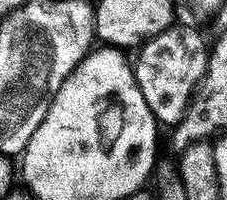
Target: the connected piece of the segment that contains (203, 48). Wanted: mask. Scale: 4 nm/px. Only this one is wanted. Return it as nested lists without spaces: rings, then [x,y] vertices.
[[[172,24],[168,30],[163,30],[157,36],[146,39],[138,47],[139,59],[134,59],[133,69],[135,71],[135,79],[141,88],[141,96],[145,96],[145,104],[149,104],[151,115],[156,123],[163,122],[168,128],[178,126],[179,121],[183,118],[183,113],[187,111],[187,105],[191,103],[192,97],[199,88],[199,81],[203,78],[204,72],[207,70],[207,56],[209,53],[208,43],[203,43],[203,38],[191,26],[179,26],[180,24]]]

